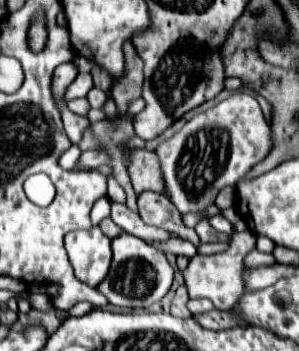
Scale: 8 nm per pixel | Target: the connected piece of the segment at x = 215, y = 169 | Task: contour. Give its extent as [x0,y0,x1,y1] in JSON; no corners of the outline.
[156,91,272,214]

